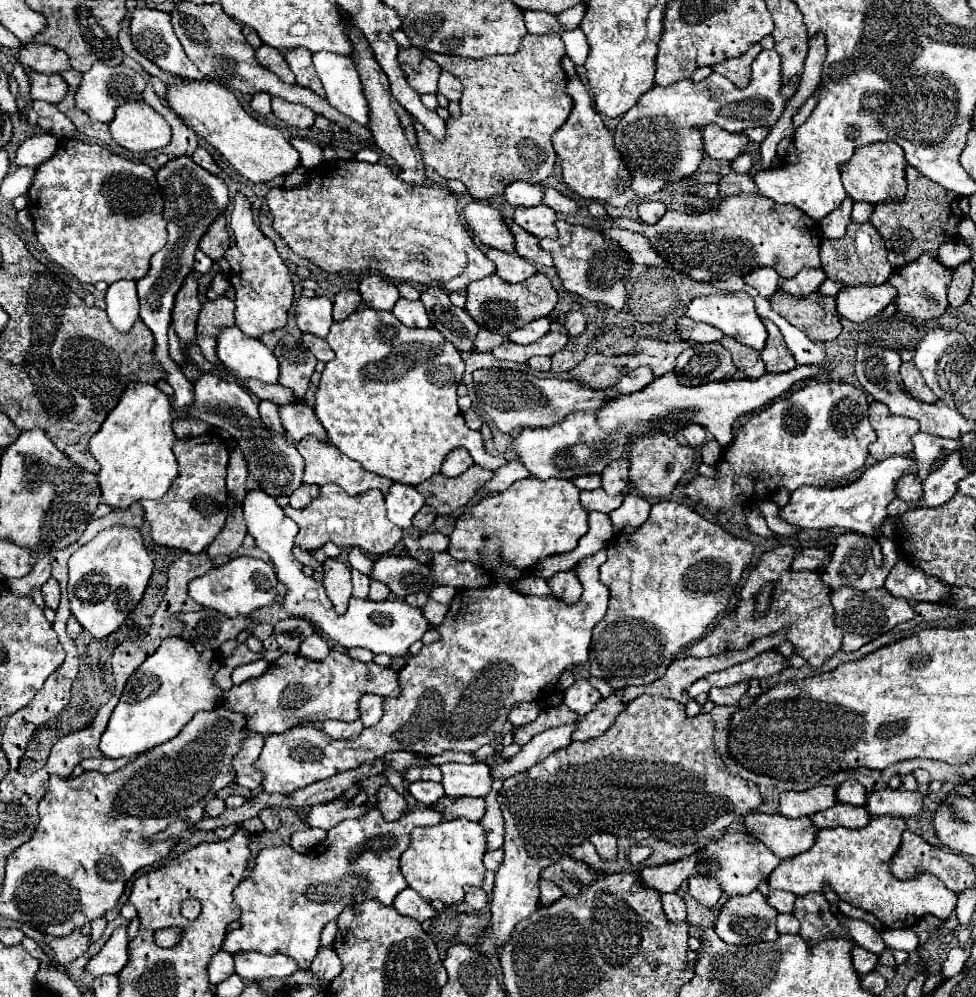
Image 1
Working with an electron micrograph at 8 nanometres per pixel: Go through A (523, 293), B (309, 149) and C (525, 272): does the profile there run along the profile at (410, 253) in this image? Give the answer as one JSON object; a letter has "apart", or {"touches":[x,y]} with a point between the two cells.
{"A":{"touches":[477,280]},"B":{"touches":[317,166]},"C":{"touches":[492,262]}}

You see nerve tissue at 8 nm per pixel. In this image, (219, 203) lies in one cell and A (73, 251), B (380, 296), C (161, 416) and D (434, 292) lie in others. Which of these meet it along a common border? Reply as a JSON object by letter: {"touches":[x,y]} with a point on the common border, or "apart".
{"A":{"touches":[165,227]},"B":"apart","C":{"touches":[172,407]},"D":"apart"}

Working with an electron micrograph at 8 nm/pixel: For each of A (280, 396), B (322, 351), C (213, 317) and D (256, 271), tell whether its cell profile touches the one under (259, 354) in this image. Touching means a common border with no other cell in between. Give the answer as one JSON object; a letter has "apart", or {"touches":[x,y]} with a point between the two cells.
{"A":{"touches":[260,381]},"B":"apart","C":{"touches":[216,346]},"D":{"touches":[245,334]}}

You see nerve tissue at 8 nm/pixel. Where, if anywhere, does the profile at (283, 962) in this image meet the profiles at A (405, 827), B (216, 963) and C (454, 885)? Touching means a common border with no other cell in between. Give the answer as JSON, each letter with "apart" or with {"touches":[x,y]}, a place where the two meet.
{"A":{"touches":[270,954]},"B":{"touches":[233,962]},"C":"apart"}

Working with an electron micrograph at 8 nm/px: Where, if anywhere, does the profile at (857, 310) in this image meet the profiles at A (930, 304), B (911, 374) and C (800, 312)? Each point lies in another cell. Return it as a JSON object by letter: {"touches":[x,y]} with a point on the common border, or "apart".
{"A":{"touches":[894,288]},"B":"apart","C":{"touches":[836,309]}}

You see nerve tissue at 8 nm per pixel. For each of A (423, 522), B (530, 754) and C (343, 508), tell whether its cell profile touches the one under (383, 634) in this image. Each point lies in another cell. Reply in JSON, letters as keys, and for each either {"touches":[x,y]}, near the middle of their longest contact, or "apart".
{"A":"apart","B":"apart","C":{"touches":[294,522]}}

